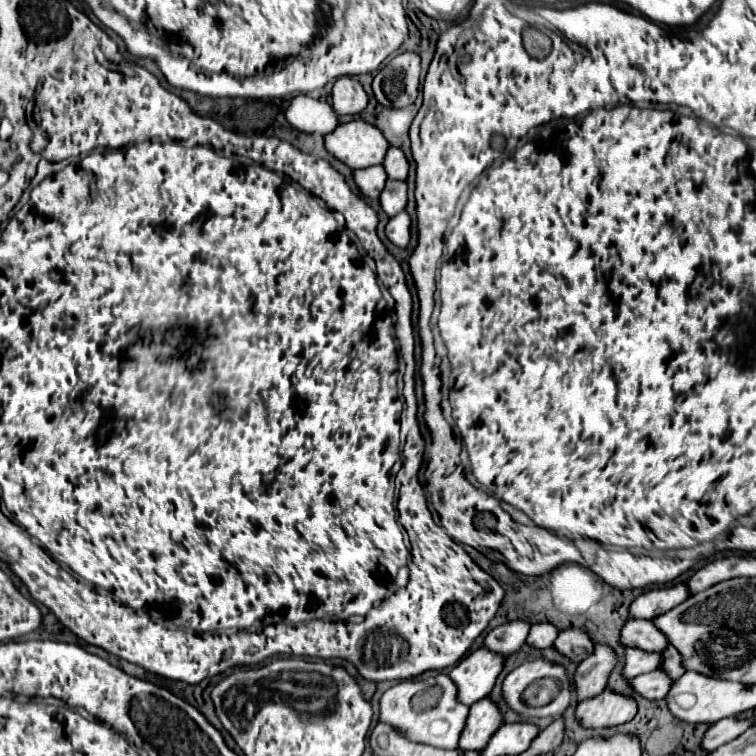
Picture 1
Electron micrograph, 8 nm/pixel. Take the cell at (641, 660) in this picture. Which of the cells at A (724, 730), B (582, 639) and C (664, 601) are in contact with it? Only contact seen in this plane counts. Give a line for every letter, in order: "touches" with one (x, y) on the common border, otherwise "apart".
A: apart
B: apart
C: apart

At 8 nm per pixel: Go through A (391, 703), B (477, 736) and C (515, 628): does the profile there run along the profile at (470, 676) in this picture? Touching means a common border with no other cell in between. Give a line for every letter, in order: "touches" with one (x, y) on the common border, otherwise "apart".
A: touches (457, 689)
B: touches (478, 699)
C: touches (494, 650)

